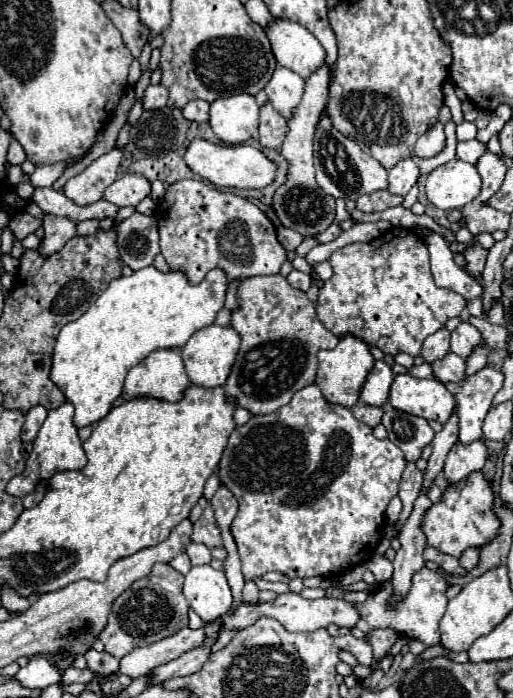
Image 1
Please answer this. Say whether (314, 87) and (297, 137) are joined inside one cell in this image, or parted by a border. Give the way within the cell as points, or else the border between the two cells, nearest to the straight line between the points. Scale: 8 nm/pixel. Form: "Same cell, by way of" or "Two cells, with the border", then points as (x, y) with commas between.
Same cell, by way of (304, 112)

